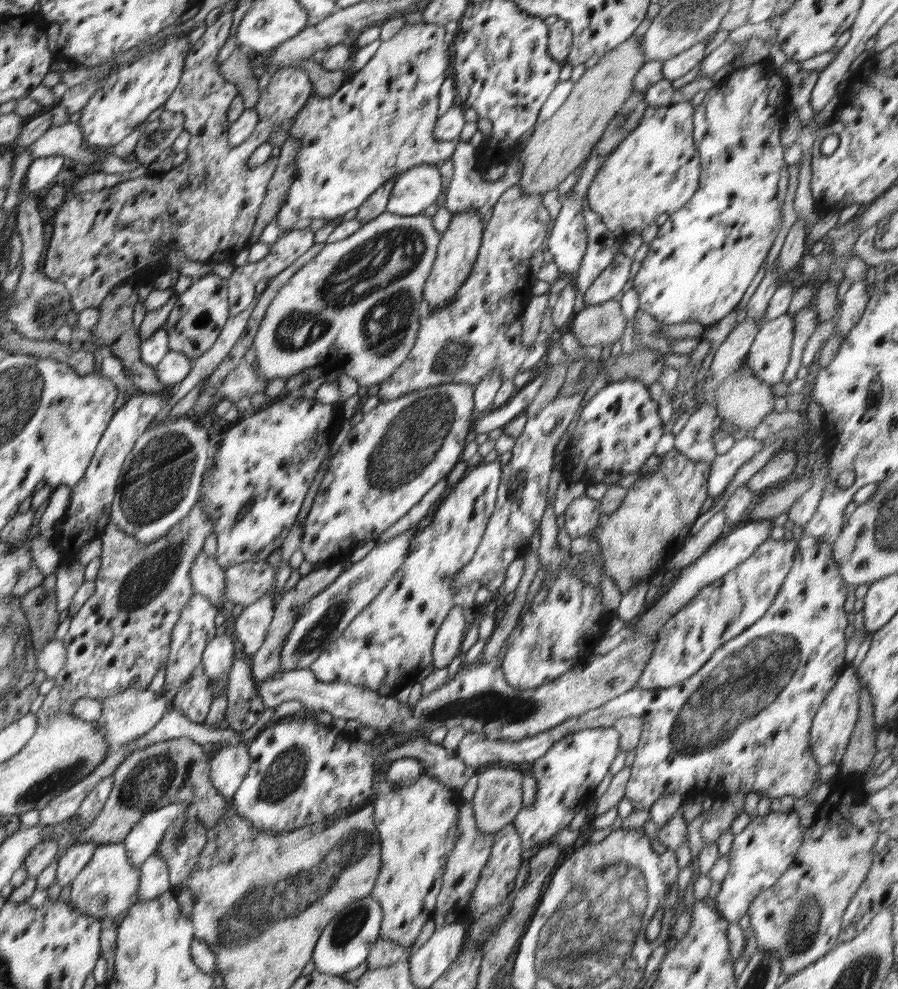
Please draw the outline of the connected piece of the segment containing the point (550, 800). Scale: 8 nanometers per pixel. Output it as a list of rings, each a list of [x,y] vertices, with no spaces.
[[[613,727],[588,728],[564,736],[532,763],[531,773],[538,782],[536,800],[532,806],[520,809],[512,821],[521,836],[521,846],[537,849],[552,844],[552,837],[592,801],[618,752],[619,733]]]

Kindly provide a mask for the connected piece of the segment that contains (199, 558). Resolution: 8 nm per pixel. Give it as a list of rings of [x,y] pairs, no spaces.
[[[202,550],[195,556],[190,573],[193,591],[207,596],[220,610],[226,602],[223,588],[225,570],[226,568],[222,568],[215,558]]]

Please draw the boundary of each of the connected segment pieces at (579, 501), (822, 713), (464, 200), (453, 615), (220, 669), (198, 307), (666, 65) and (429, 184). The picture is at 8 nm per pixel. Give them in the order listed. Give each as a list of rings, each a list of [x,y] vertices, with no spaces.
[[[586,494],[575,498],[564,512],[566,533],[573,539],[584,537],[596,528],[601,515],[599,500],[589,498]]]
[[[848,665],[846,670],[838,677],[826,698],[820,703],[820,708],[814,715],[809,733],[810,750],[812,750],[812,756],[814,756],[814,760],[819,767],[827,764],[836,764],[838,768],[842,766],[850,737],[852,737],[854,727],[858,723],[860,689],[858,676],[854,668]]]
[[[457,140],[456,148],[449,158],[453,162],[453,177],[446,190],[444,206],[452,212],[453,216],[464,209],[474,209],[479,214],[478,210],[486,210],[484,206],[492,208],[505,190],[517,184],[521,175],[521,164],[518,160],[512,160],[507,165],[505,174],[497,181],[486,182],[477,172],[475,149],[475,146],[472,146],[469,141]]]
[[[454,607],[441,623],[433,644],[432,668],[447,668],[447,666],[461,654],[459,648],[466,630],[464,609]]]
[[[216,635],[202,653],[201,665],[204,674],[211,680],[220,678],[224,673],[228,674],[236,654],[233,635]]]
[[[212,274],[194,280],[184,294],[178,295],[176,304],[163,325],[168,335],[170,351],[183,352],[193,362],[202,356],[215,343],[228,318],[231,318],[227,296],[227,280]]]
[[[705,40],[702,43],[694,44],[688,50],[680,53],[680,55],[663,61],[663,78],[674,84],[679,84],[691,77],[699,62],[705,57],[704,50],[706,50]]]
[[[421,164],[399,174],[387,202],[386,210],[392,214],[414,216],[441,196],[441,174],[436,165]]]

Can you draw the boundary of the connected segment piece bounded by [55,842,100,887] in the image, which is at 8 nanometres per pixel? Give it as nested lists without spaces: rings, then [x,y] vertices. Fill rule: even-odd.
[[[76,842],[69,849],[66,849],[64,855],[59,858],[58,861],[58,870],[56,870],[56,880],[60,886],[66,886],[70,884],[74,878],[89,862],[92,858],[92,853],[100,846],[95,842]]]

